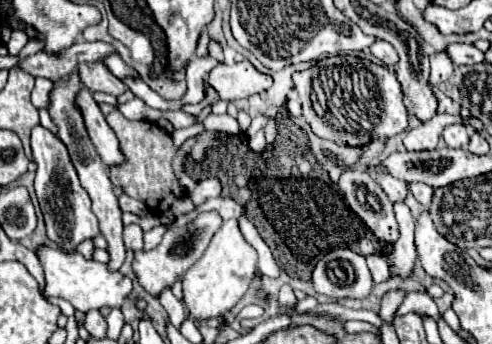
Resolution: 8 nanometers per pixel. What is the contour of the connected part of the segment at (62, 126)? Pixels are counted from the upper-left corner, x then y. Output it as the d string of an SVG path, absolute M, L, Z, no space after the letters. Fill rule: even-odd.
M74 71L70 77L64 77L62 81L56 81L52 91L50 91L48 113L52 117L52 123L58 127L58 137L64 141L64 145L70 151L70 157L72 157L72 163L78 171L82 187L88 191L90 199L92 199L92 211L98 217L100 231L108 241L108 253L110 253L108 267L112 271L118 271L120 265L124 263L124 257L126 257L126 249L124 249L124 243L122 243L122 211L118 207L118 197L114 195L114 185L108 177L110 171L108 171L106 165L102 165L102 159L98 157L98 153L96 153L96 149L94 149L94 145L88 137L88 131L84 127L82 113L78 113L78 107L74 105L76 95L80 93L80 89L82 89L82 81L78 77L78 71Z

